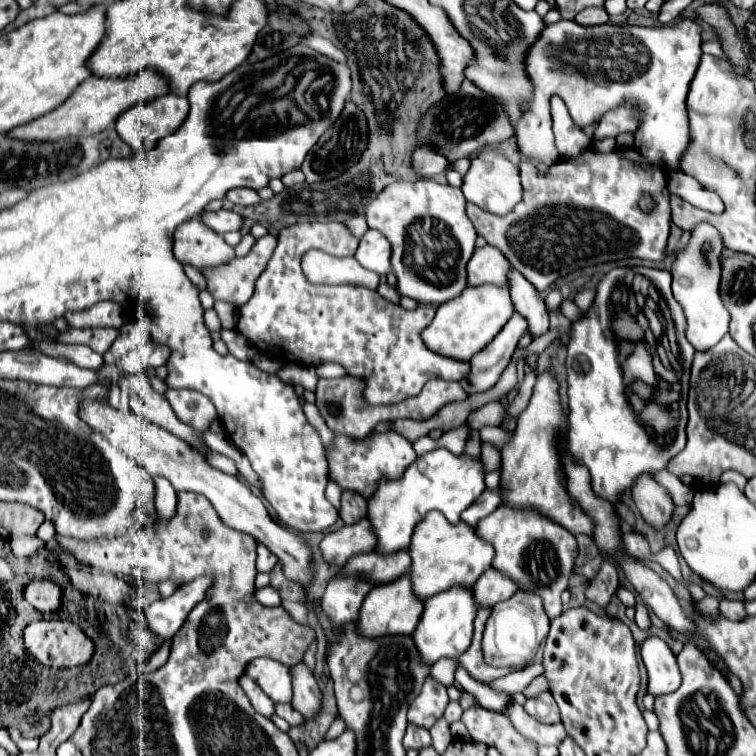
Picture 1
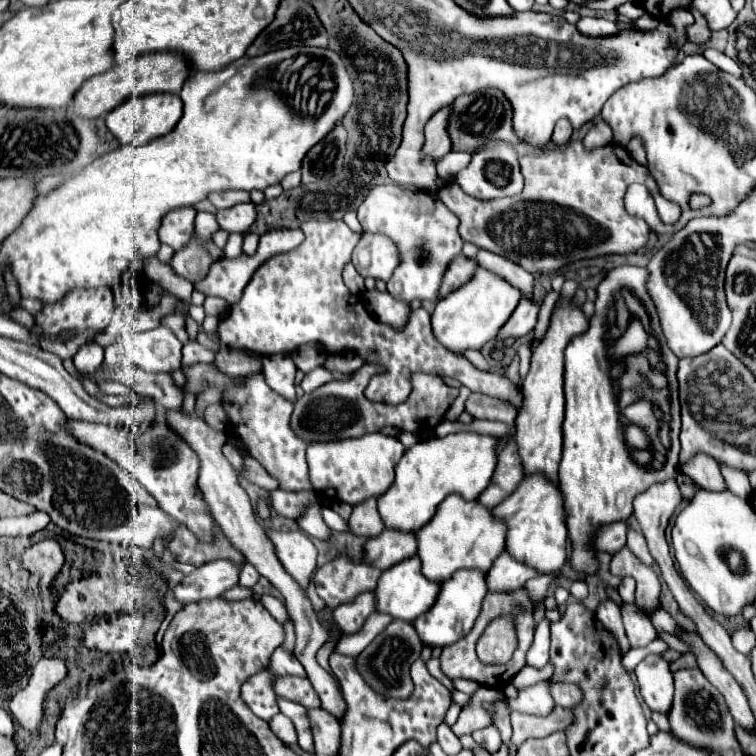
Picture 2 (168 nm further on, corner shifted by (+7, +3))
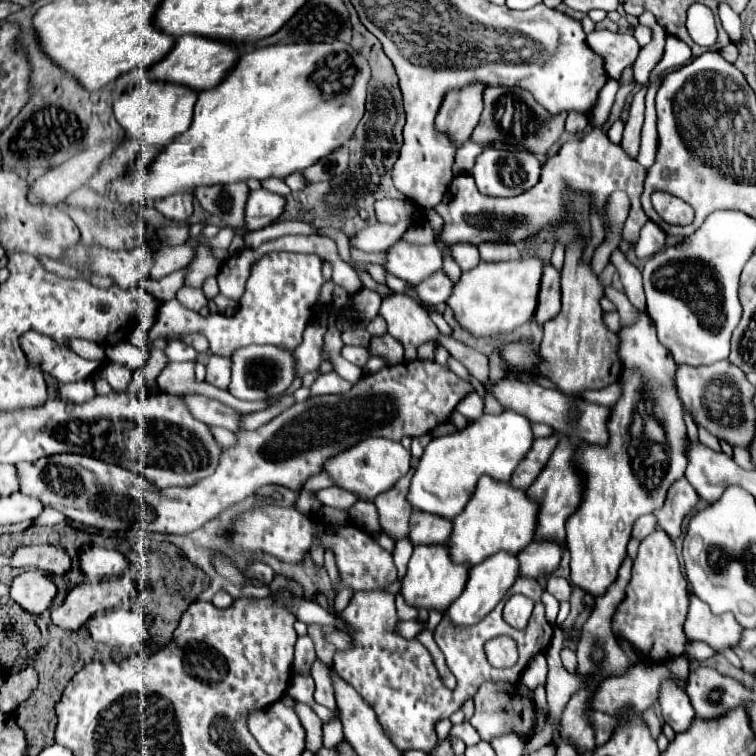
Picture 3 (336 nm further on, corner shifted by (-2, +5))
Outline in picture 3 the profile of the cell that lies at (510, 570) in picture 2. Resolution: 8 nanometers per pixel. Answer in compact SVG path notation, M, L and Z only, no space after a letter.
M533 541L517 555L521 561L521 575L533 579L551 575L559 567L563 551L565 545L557 541Z

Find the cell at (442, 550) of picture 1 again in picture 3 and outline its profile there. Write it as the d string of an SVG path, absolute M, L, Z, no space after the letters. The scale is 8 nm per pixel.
M483 475L477 483L477 493L469 499L469 505L453 519L453 533L449 539L453 561L477 565L485 557L491 557L499 551L519 553L533 541L537 529L539 507L527 497L523 489L511 487L511 483L497 481L491 475Z

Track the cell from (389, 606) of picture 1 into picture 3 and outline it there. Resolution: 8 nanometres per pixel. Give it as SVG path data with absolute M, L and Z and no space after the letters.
M417 545L413 549L407 575L403 579L401 593L405 601L417 609L439 609L445 611L465 589L469 577L469 565L467 563L455 563L451 559L449 545Z

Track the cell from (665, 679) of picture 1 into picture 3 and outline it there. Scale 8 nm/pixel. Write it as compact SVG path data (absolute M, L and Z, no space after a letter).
M665 681L661 685L659 703L665 723L669 723L675 733L683 733L689 729L695 719L695 709L691 707L691 701L681 687L677 687L673 681Z

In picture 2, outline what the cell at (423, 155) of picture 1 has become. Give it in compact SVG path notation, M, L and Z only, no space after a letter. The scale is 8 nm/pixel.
M444 107L436 115L432 115L432 119L424 127L426 141L424 141L422 151L428 157L432 157L434 161L442 159L452 147L452 143L448 139L448 133L446 133L446 125L448 125L448 107Z

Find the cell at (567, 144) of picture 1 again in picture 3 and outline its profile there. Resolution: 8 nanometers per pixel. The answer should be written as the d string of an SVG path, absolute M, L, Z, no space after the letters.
M569 111L569 117L565 121L565 131L567 133L581 133L585 127L589 125L587 115L585 113L577 113L577 111Z

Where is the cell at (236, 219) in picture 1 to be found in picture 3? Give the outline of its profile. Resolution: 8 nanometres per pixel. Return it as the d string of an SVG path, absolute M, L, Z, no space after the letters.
M267 189L251 191L245 207L245 225L249 231L263 229L273 221L277 221L283 211L285 211L285 197L269 193Z

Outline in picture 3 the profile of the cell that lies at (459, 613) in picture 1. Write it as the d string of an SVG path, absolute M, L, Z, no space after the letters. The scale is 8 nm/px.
M495 553L493 557L487 557L485 561L481 561L481 565L473 565L469 571L469 581L465 585L465 593L461 593L461 597L457 601L453 601L447 609L451 621L455 625L475 625L477 621L481 621L501 599L503 595L511 589L511 585L517 581L519 577L519 561L517 555L513 553Z

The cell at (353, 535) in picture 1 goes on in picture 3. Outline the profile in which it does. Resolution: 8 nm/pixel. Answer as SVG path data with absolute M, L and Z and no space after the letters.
M411 467L409 473L403 475L393 485L393 489L377 495L373 501L379 509L379 521L381 521L383 533L387 533L393 539L403 539L409 535L409 517L413 513L413 507L407 501L407 493L409 493L413 471L415 469Z

